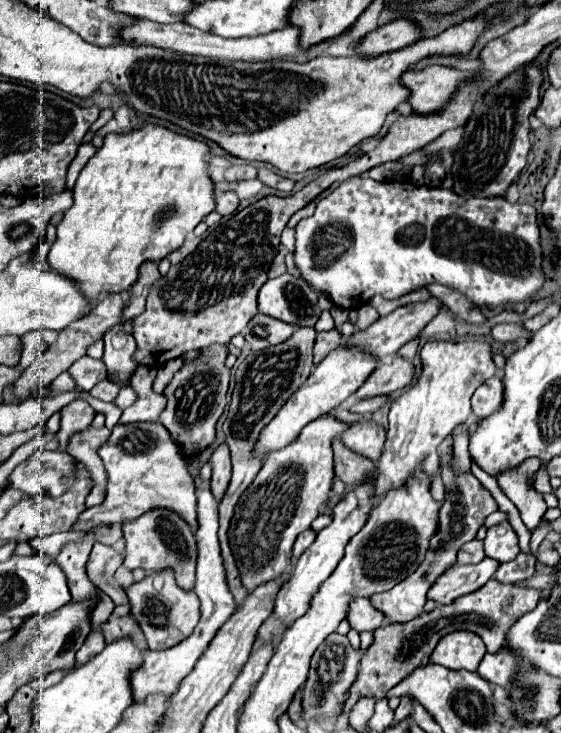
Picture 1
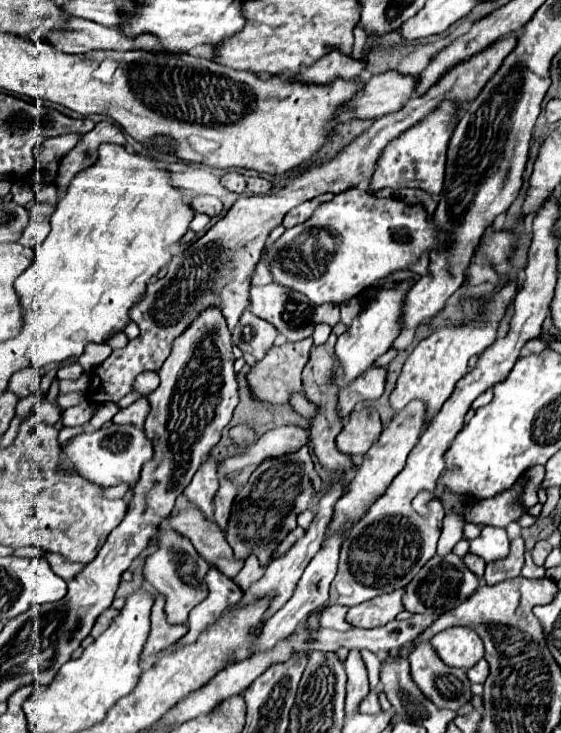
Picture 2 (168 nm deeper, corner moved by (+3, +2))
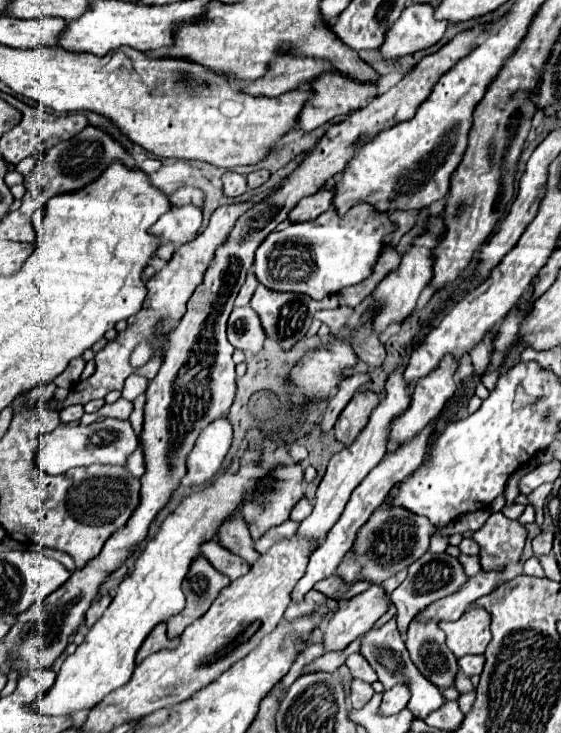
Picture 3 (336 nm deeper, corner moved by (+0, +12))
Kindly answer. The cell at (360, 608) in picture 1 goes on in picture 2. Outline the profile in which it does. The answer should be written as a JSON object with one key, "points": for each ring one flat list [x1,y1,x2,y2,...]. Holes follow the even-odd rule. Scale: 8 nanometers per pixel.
{"points":[[329,606,321,612,321,618,319,618,319,624,321,628,333,628,333,630,351,630,353,626,347,626,347,606]]}

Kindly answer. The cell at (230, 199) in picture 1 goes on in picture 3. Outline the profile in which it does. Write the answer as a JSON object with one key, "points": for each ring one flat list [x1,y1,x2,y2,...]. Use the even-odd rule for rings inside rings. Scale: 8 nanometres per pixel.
{"points":[[180,186,178,190,174,190,174,192,168,196,168,200,170,200,172,206,182,206,182,204,198,204,198,206,202,206,202,204,204,204,204,194,202,194,202,190,198,190,198,188]]}

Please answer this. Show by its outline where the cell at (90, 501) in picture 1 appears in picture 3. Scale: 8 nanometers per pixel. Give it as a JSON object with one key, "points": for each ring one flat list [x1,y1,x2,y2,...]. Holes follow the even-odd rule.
{"points":[[138,446,130,456,128,456,128,462,126,462,126,468,136,476,140,478,146,470,146,464,144,464,144,454,142,454,142,446]]}

